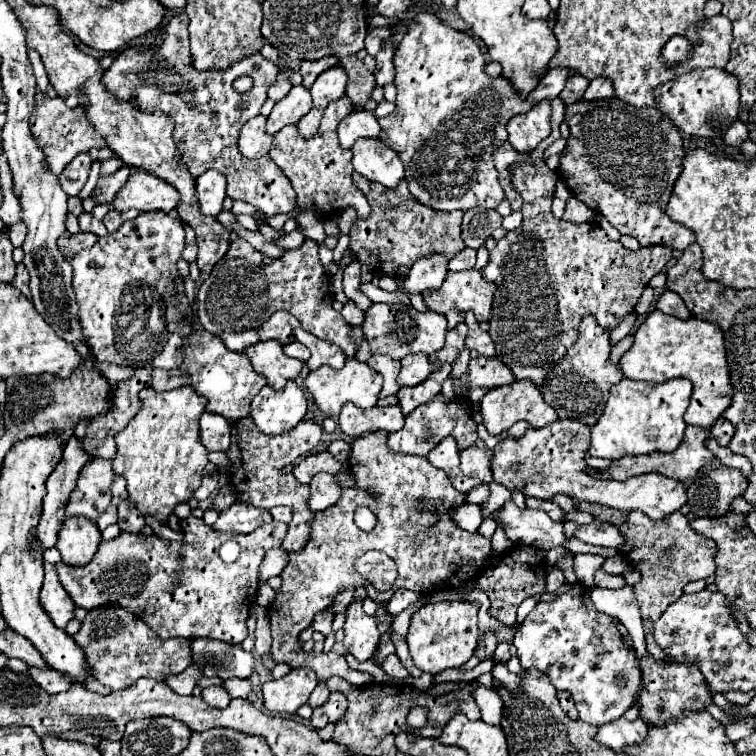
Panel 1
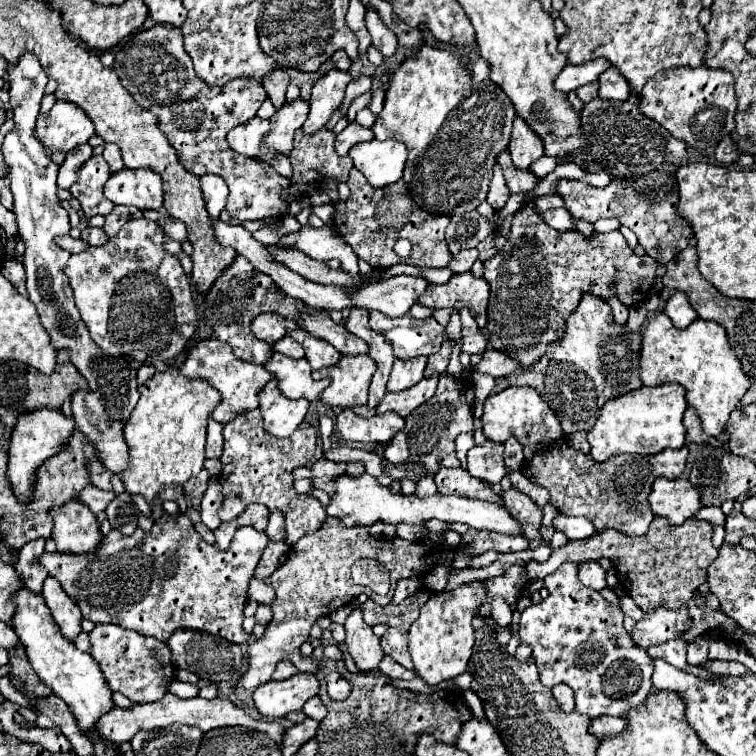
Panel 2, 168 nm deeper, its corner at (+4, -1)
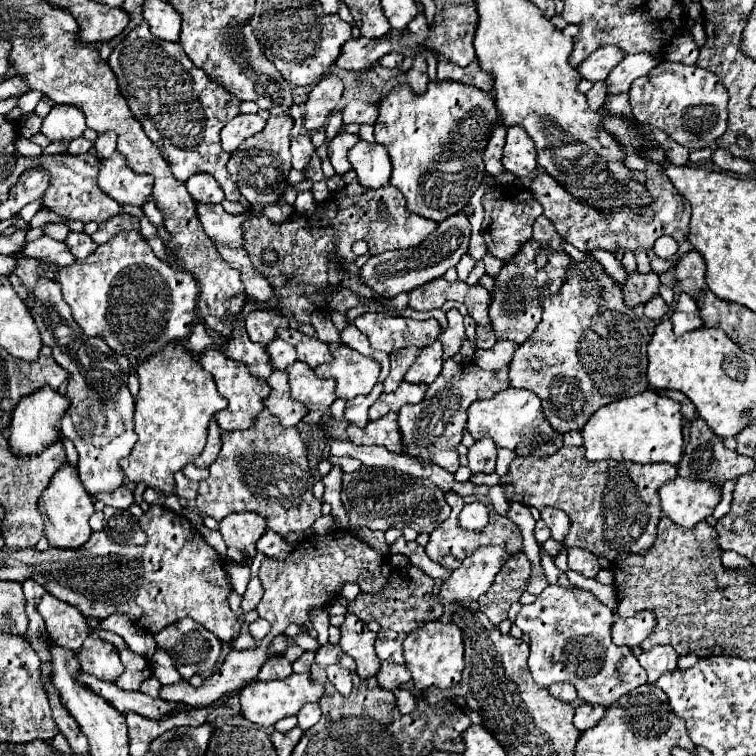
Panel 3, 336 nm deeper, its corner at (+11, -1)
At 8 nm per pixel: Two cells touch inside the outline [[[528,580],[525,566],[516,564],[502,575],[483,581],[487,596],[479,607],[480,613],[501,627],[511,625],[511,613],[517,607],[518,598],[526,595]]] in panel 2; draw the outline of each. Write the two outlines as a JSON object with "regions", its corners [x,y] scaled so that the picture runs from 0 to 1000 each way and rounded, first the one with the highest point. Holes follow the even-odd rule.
{"regions":[[[[683,746],[664,761],[639,769],[644,788],[634,803],[635,811],[643,819],[648,819],[651,800],[655,799],[656,791],[668,792],[676,810],[679,810],[684,803],[685,791],[697,784],[698,767],[700,762],[694,749]]],[[[656,791],[655,799],[651,800],[649,817],[663,829],[671,829],[676,827],[677,812],[672,798],[668,796],[668,792]]]]}

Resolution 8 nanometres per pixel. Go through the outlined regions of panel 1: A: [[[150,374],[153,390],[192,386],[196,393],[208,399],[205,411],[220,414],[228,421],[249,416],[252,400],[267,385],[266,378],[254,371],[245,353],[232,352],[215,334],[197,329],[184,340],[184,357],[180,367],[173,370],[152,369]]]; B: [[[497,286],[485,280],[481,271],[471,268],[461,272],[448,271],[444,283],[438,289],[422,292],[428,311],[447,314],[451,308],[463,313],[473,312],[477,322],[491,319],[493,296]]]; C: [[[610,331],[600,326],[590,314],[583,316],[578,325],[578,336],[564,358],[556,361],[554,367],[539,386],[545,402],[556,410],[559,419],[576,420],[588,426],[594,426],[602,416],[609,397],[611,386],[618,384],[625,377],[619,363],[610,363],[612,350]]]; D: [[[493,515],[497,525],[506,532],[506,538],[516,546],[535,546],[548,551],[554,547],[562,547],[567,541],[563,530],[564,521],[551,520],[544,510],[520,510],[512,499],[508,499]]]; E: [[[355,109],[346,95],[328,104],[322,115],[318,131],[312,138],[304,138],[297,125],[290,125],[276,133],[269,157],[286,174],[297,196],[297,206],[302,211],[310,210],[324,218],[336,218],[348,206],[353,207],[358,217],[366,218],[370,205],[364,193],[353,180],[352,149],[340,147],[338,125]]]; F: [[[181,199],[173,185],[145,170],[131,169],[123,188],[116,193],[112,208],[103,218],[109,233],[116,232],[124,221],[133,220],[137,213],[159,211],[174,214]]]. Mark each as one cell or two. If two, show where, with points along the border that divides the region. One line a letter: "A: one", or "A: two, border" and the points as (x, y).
A: one
B: one
C: one
D: one
E: one
F: two, border (112, 207), (119, 211), (133, 208), (137, 212)

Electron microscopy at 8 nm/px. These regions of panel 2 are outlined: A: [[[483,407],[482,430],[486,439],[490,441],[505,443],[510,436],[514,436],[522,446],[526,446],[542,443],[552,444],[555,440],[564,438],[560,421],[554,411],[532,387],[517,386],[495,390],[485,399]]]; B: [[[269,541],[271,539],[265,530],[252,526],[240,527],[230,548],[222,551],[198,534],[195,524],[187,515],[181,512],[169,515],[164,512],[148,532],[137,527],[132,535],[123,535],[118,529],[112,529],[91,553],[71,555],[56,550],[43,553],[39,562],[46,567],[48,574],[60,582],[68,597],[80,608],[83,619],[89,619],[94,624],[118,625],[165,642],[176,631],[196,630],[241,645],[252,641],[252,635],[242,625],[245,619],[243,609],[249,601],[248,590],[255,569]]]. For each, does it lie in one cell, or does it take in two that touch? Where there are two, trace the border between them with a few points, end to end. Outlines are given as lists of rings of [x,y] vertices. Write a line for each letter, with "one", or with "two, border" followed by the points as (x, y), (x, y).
A: one
B: one

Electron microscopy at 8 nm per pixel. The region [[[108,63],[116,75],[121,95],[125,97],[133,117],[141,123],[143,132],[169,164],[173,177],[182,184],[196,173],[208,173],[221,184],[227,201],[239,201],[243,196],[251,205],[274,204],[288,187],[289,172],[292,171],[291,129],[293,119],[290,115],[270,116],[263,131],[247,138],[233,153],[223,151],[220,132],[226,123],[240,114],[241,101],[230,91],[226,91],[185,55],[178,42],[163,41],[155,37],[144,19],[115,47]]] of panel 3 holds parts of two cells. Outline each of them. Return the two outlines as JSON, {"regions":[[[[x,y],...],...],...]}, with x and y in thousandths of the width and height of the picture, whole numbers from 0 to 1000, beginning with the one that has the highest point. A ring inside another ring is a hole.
{"regions":[[[[190,25],[172,41],[172,44],[152,62],[143,83],[153,99],[160,126],[165,128],[176,155],[187,163],[189,175],[224,217],[229,234],[241,243],[259,229],[275,229],[292,243],[300,266],[316,266],[317,254],[313,243],[304,235],[300,216],[304,202],[295,200],[291,187],[291,175],[299,163],[317,151],[319,134],[304,120],[299,120],[245,73],[235,56],[216,54],[205,49]]],[[[384,152],[357,153],[352,159],[348,173],[327,183],[317,196],[304,202],[299,218],[300,226],[307,239],[313,243],[317,259],[321,259],[332,271],[362,270],[369,261],[374,259],[374,253],[381,247],[382,228],[386,226],[384,176],[388,167],[388,157]]]]}

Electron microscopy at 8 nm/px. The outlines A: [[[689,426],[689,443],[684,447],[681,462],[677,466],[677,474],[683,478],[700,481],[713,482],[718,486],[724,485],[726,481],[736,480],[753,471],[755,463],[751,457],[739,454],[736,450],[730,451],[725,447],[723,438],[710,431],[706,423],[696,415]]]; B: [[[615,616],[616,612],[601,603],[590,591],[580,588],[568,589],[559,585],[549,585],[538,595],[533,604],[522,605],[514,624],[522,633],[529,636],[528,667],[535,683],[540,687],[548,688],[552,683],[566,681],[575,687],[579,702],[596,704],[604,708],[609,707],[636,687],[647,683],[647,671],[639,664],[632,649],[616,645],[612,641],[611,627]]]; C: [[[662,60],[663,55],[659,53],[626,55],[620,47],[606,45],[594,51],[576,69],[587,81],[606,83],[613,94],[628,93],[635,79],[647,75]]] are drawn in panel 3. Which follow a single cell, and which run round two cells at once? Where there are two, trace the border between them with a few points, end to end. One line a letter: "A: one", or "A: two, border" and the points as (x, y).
A: one
B: one
C: two, border (626, 55), (614, 69), (603, 81)

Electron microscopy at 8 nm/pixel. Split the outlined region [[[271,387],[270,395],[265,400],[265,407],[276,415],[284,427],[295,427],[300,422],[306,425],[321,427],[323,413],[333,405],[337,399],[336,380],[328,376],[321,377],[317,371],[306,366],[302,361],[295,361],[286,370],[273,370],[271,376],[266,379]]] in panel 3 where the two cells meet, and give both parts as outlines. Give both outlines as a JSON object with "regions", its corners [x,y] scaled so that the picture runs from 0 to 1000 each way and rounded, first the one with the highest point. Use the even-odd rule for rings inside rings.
{"regions":[[[[394,476],[378,485],[378,495],[382,499],[386,526],[406,538],[407,546],[399,558],[425,565],[427,546],[446,528],[443,500],[425,499],[419,491]]],[[[361,489],[352,504],[358,512],[358,519],[349,532],[351,538],[360,549],[365,549],[370,554],[376,565],[394,563],[406,549],[407,542],[401,533],[386,526],[378,489]]]]}

